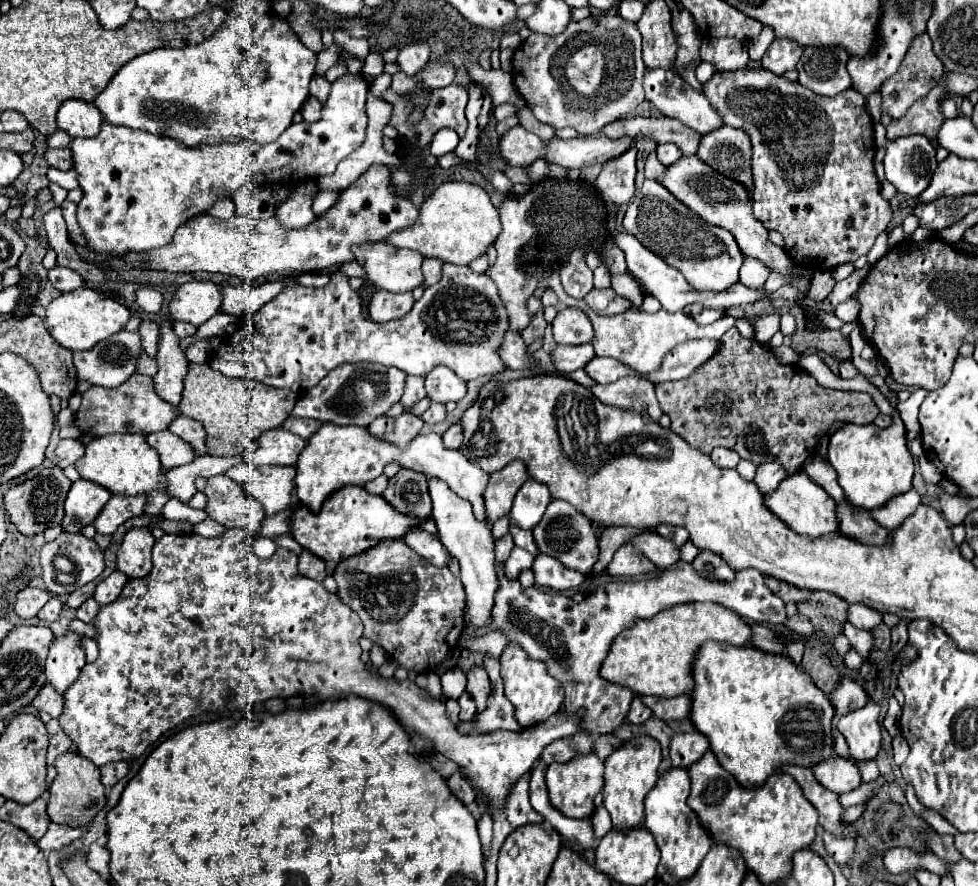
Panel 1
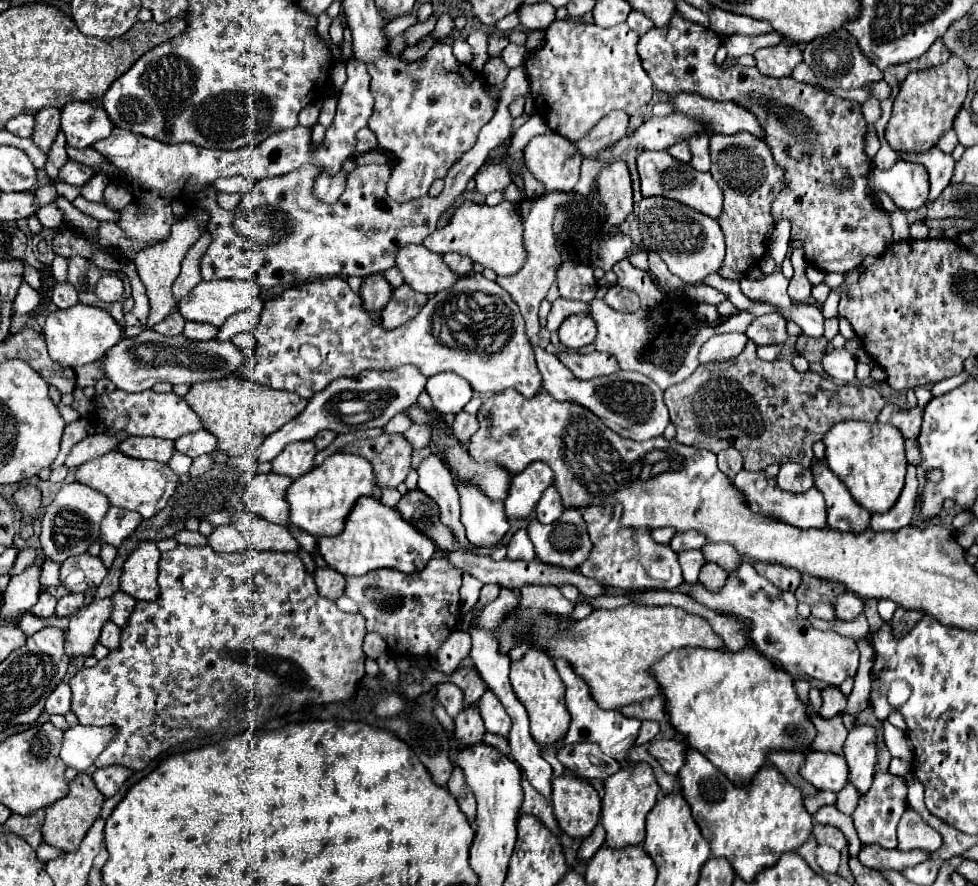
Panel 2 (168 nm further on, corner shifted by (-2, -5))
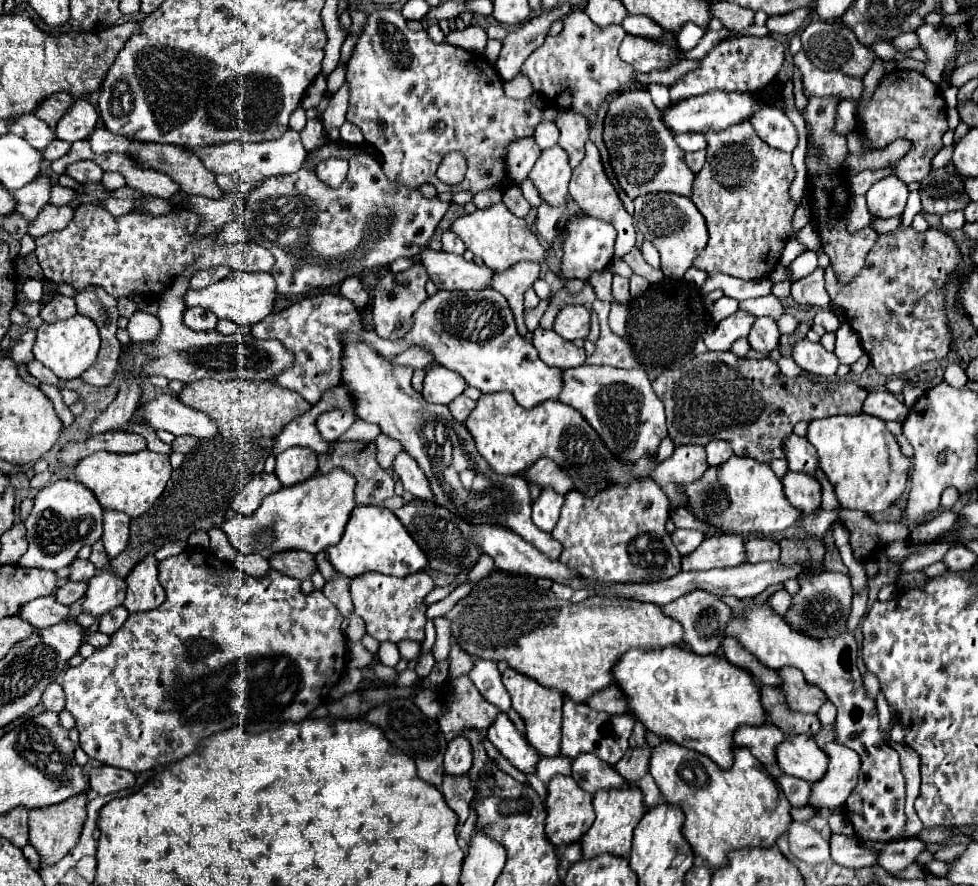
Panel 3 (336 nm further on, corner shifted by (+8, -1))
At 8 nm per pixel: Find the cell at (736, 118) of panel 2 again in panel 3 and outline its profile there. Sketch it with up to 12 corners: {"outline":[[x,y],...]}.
{"outline":[[754,102],[746,120],[770,146],[792,152],[798,136],[780,106]]}

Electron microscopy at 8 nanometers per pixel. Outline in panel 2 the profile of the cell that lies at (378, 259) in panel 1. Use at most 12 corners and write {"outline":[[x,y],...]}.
{"outline":[[418,244],[400,248],[396,266],[422,294],[452,288],[460,274],[442,254]]}

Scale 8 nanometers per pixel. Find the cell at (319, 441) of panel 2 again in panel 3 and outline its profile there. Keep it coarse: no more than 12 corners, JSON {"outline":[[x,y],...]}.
{"outline":[[340,410],[318,418],[318,432],[336,442],[356,420]]}

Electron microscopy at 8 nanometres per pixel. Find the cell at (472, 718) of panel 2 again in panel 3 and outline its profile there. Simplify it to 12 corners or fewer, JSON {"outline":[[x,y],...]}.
{"outline":[[452,738],[444,756],[444,772],[462,776],[472,766],[472,744]]}

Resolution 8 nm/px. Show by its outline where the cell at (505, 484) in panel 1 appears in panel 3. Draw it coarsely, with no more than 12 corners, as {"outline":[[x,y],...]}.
{"outline":[[540,458],[522,478],[538,488],[566,494],[570,478],[554,460]]}

